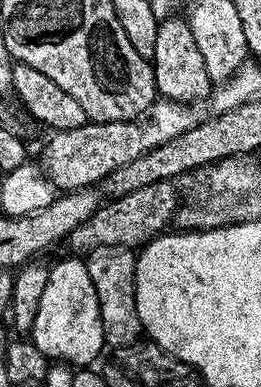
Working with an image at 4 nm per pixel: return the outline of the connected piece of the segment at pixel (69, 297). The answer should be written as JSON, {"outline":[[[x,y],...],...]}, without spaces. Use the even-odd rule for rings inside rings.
{"outline":[[[83,258],[64,259],[60,263],[60,275],[53,274],[50,287],[56,290],[56,307],[43,305],[34,319],[30,341],[52,361],[63,361],[73,368],[83,369],[92,365],[106,351],[102,333],[102,311],[98,305],[98,291],[90,281],[88,264]]]}

